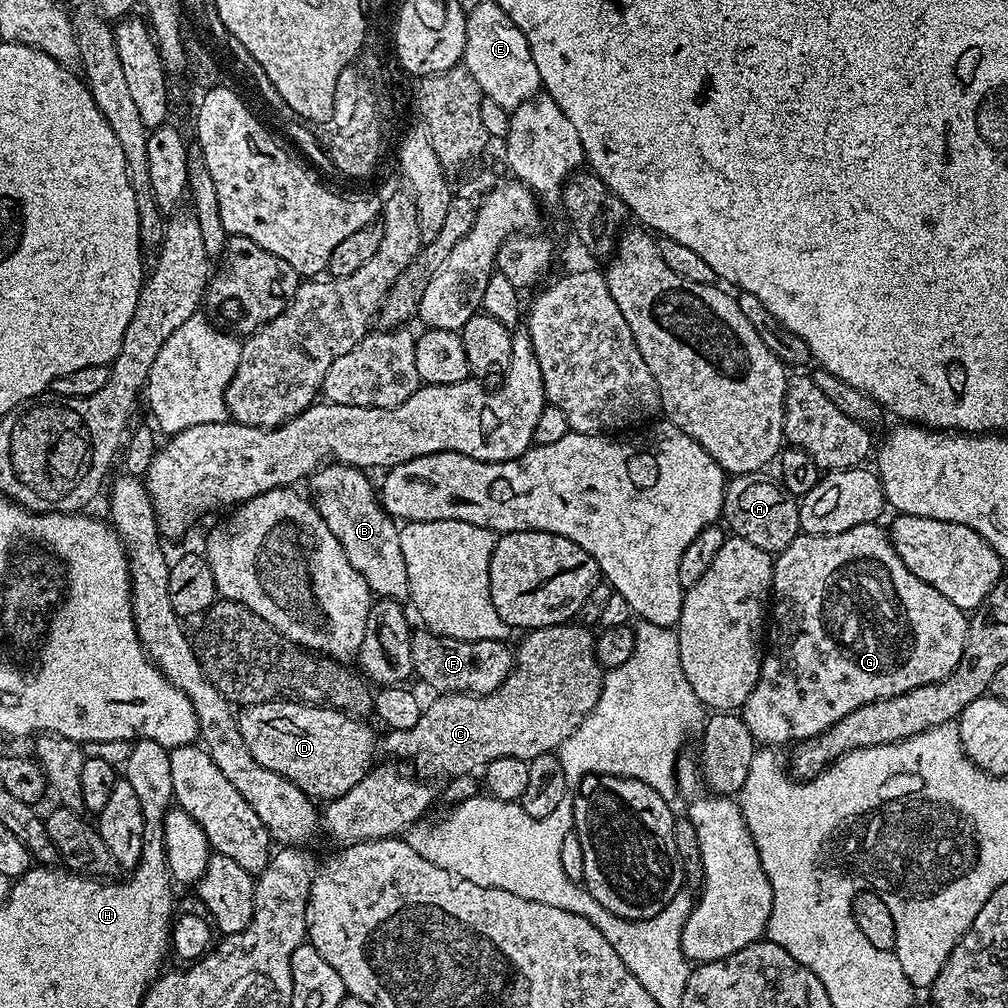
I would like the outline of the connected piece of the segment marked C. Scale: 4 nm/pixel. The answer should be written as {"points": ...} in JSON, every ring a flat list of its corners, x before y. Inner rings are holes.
{"points":[[569,622,566,624,555,624,554,626,546,626,545,628,534,628,531,629,527,633,528,636,525,638,524,641,520,644,520,649,517,647,514,652,514,663,512,666,512,673,508,675,506,678,506,682,502,682,502,686,499,688,497,692,491,692,490,694,486,694,485,696,472,696,468,692,446,692,440,695,437,695,435,698,436,700,427,701,426,707,424,709,424,713,420,715,418,718,418,726,414,726,410,730,402,730,401,732,392,730,389,731,387,734,388,737,383,737,382,740,382,748,389,752,392,756,397,756,400,760,416,760,416,769,414,769,415,775,420,778,432,778,428,776,448,776,447,778,455,778,458,776,472,776,473,774,479,773,481,770,487,768,490,762,494,762,498,758,518,758,519,760,533,760,534,758,538,758,542,754,546,754,547,752,556,752,562,746,562,742,566,742,566,738,570,738,570,734,574,734,574,730,578,730,578,726,582,726,582,722,584,719,589,716,592,711,594,710,594,706,598,702,598,698,602,694,602,686,604,685,604,673,605,669,601,668,600,663,598,662,598,658,596,657,596,637,594,635,593,629,591,627,585,626,579,622]]}

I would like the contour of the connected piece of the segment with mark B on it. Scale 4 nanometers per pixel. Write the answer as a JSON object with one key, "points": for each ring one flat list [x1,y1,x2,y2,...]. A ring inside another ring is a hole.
{"points":[[323,465,310,478,315,493,312,498,354,570,366,578,368,589,385,600,404,602,409,599,409,594,406,558,402,558,401,527,381,506,375,485,367,476,360,468]]}

